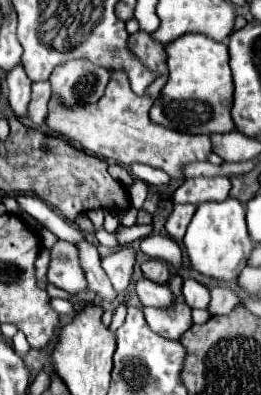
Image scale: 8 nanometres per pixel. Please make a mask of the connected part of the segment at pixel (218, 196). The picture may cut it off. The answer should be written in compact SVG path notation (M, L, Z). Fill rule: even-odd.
M225 176L215 178L189 178L173 192L173 204L201 204L223 202L229 196L231 182Z

